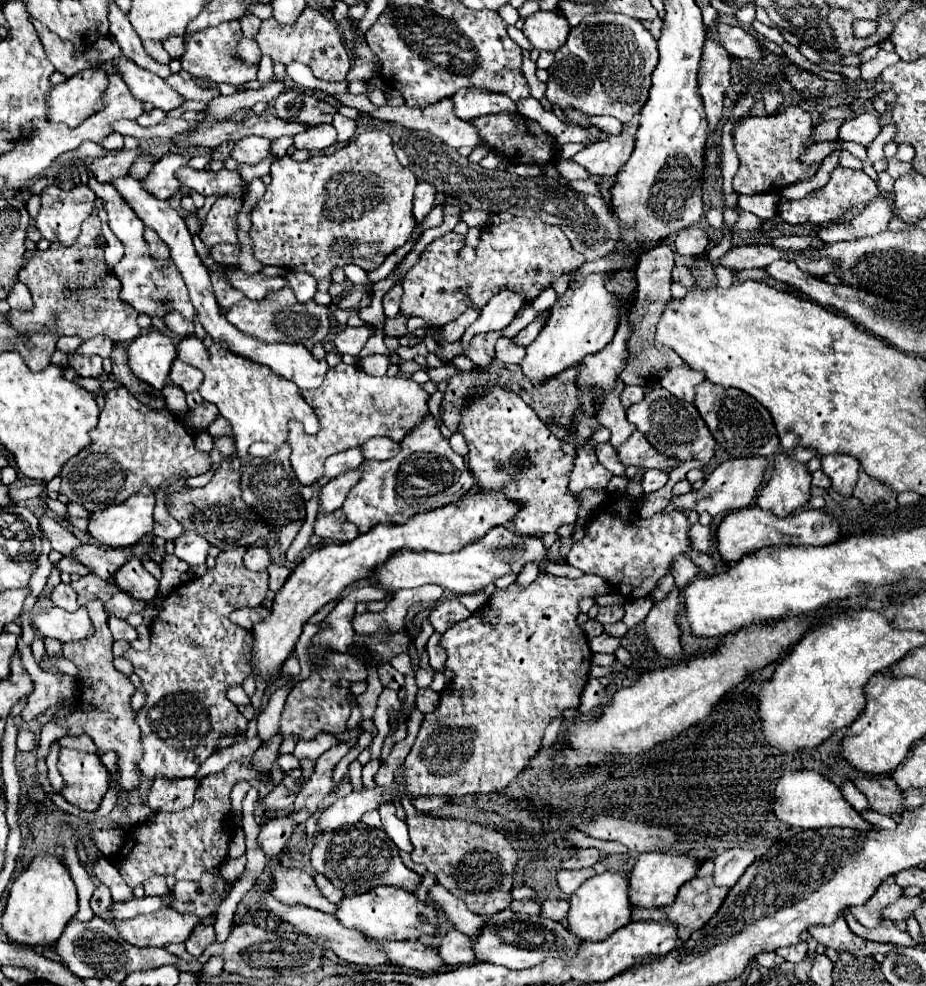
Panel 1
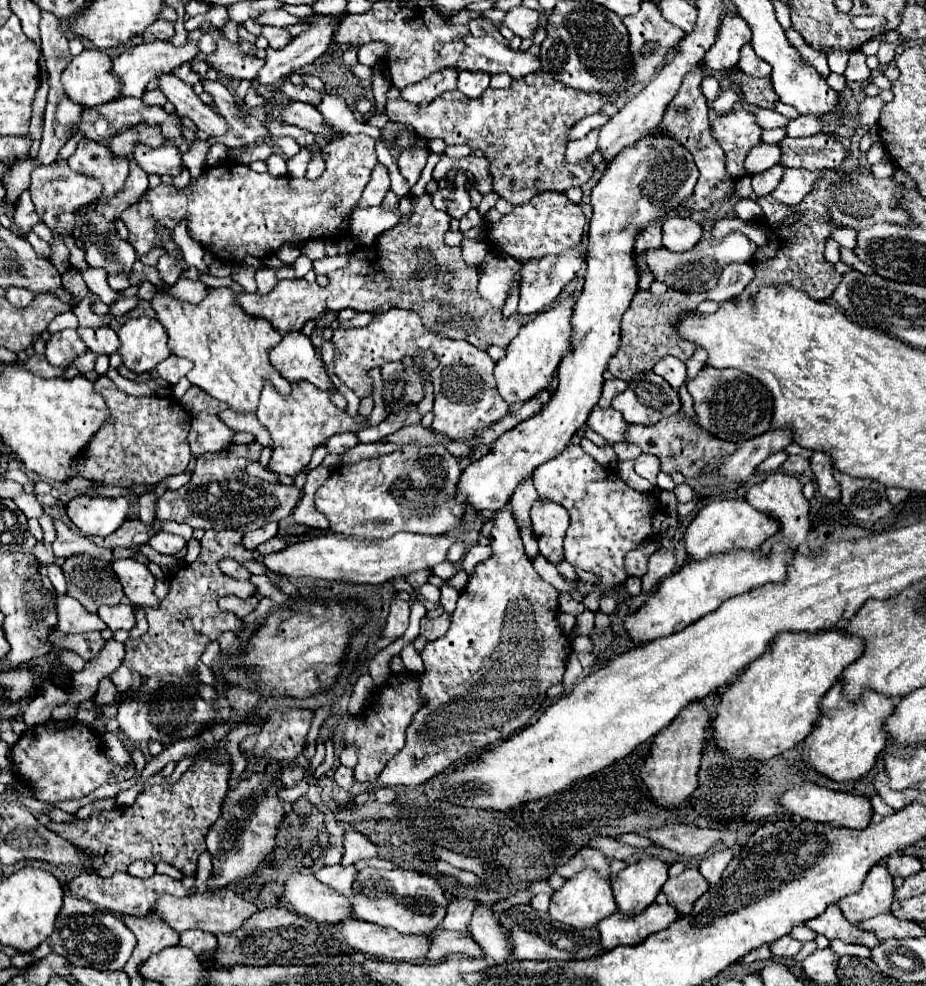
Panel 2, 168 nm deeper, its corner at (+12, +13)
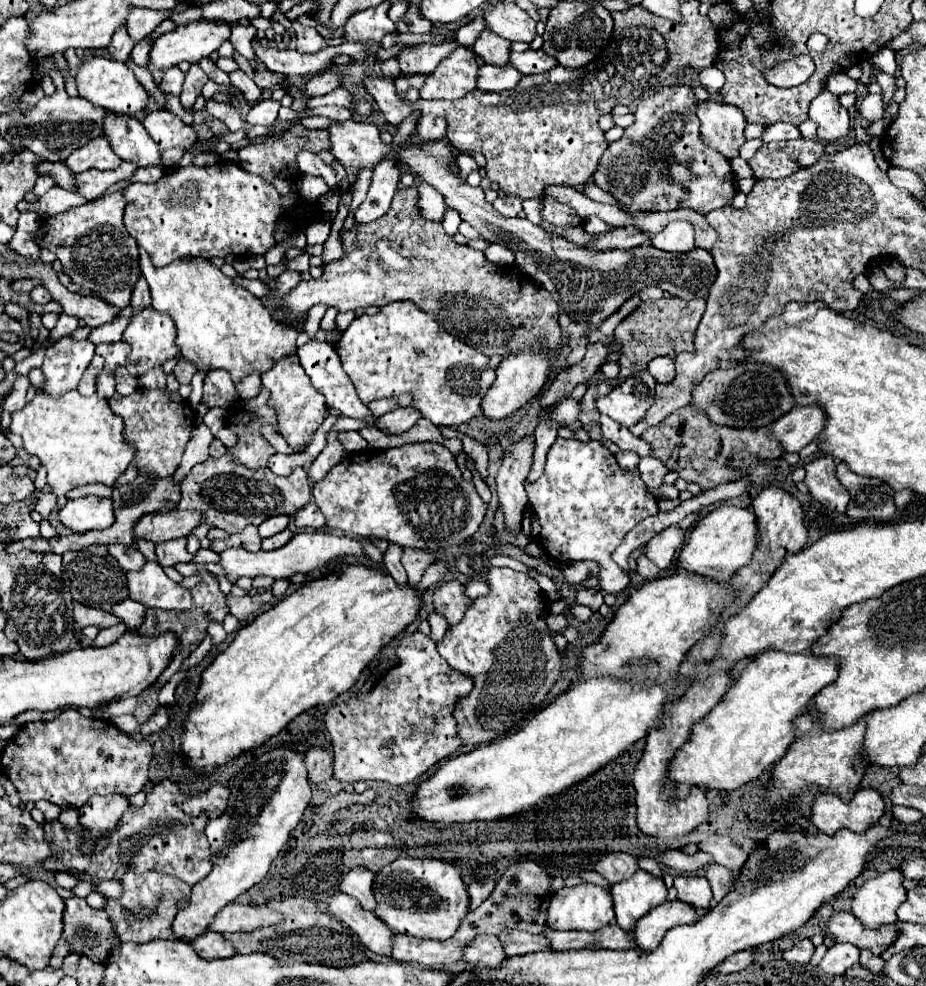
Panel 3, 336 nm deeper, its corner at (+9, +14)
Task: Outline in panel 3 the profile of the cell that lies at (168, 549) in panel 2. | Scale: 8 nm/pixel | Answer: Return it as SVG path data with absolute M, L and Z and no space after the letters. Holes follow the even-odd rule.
M175 539L155 545L155 555L161 567L173 567L179 563L189 563L193 559L193 555L187 553L185 549L185 539Z

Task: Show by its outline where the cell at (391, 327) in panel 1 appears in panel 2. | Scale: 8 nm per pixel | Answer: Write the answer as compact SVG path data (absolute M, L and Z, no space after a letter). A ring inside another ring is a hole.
M430 194L414 198L414 214L408 220L402 220L392 230L382 232L376 240L376 248L358 248L350 264L344 270L330 272L330 284L326 288L320 288L318 284L308 284L302 280L280 280L278 286L272 288L272 292L260 296L260 294L248 294L240 292L236 294L238 306L254 316L268 320L280 334L302 330L308 320L322 318L324 310L344 310L354 308L358 312L370 312L370 314L384 314L390 308L404 308L414 310L428 332L448 336L452 340L466 340L474 344L476 348L486 350L490 344L498 344L506 348L512 338L518 334L518 330L534 316L520 316L512 314L508 320L502 320L502 314L492 310L490 304L486 304L478 292L478 272L470 268L462 256L460 248L444 244L444 232L448 230L450 216L446 212L440 212L432 206ZM416 248L430 248L434 252L434 262L446 270L452 270L456 278L448 284L436 282L436 278L428 276L424 282L412 280L412 272L420 268L420 260L416 258Z

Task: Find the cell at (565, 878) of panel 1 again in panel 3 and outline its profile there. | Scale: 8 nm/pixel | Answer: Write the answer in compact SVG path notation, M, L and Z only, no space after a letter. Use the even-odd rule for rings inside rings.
M609 853L597 861L595 871L601 873L613 885L629 879L635 871L639 871L639 865L637 865L637 857L629 853Z

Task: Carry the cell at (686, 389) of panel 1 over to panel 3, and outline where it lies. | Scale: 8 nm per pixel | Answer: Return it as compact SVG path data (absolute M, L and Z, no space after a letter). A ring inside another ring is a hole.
M655 357L647 369L657 379L657 383L669 383L675 377L675 363L671 357Z

